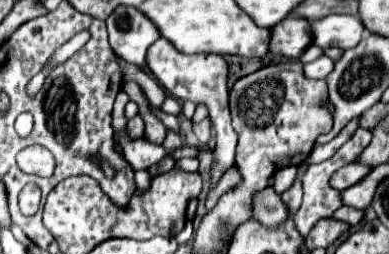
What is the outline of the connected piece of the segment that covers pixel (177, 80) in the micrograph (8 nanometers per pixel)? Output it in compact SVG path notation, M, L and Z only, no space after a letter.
M158 38L146 54L146 66L158 78L158 82L164 86L164 90L180 100L192 100L192 102L204 102L210 110L210 120L214 128L216 148L214 148L214 164L212 164L212 184L210 190L216 186L216 182L222 178L224 170L228 166L234 166L234 150L236 150L236 132L230 126L230 110L228 110L228 64L224 56L218 54L182 54L178 52L168 40Z

